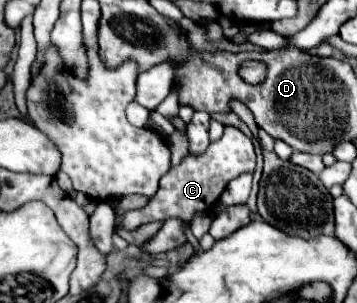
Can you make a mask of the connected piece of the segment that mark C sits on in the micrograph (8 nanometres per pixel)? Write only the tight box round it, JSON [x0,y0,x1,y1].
[121,125,255,229]

